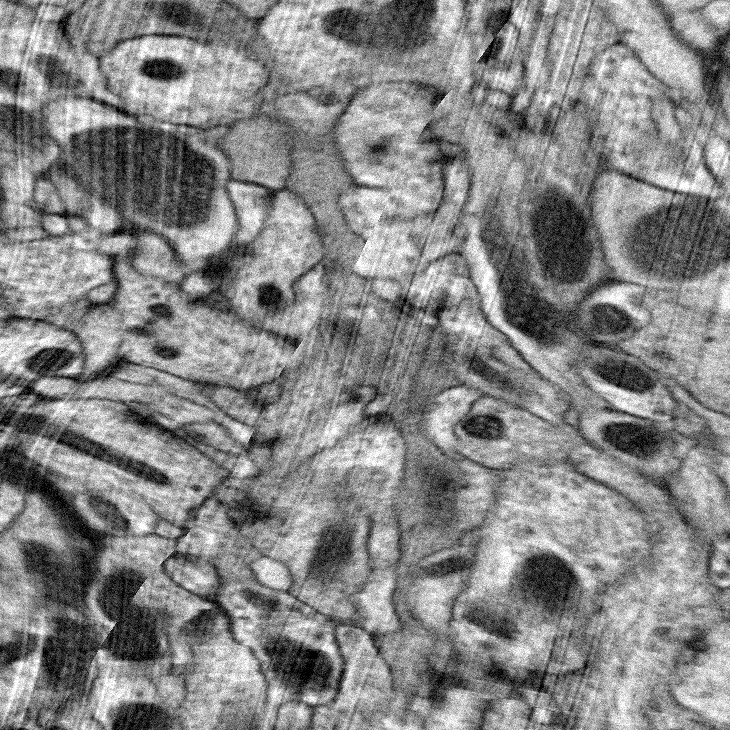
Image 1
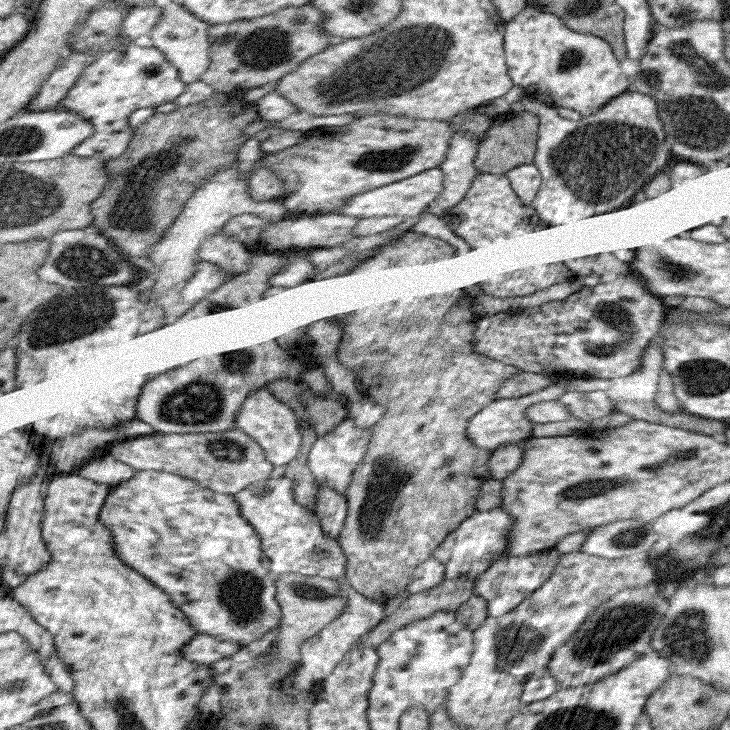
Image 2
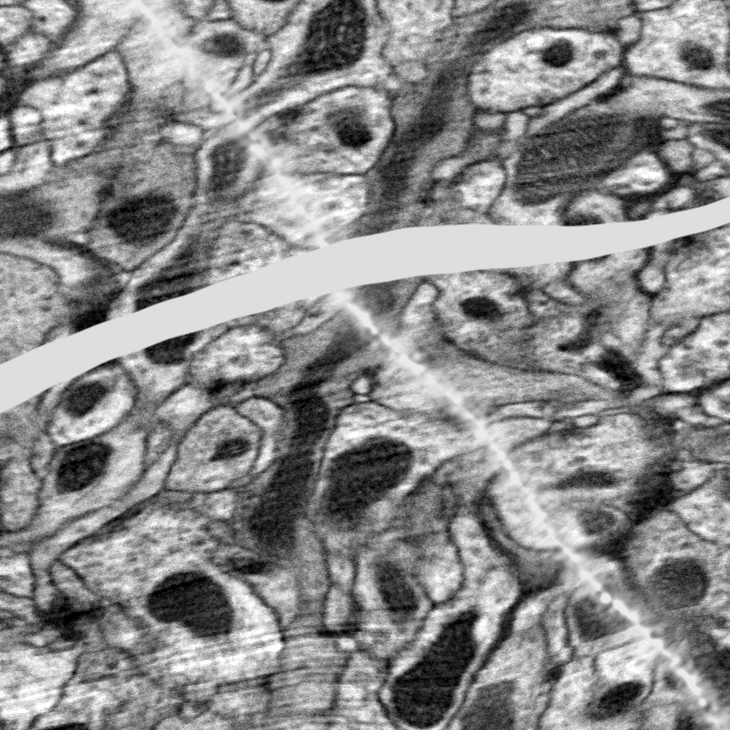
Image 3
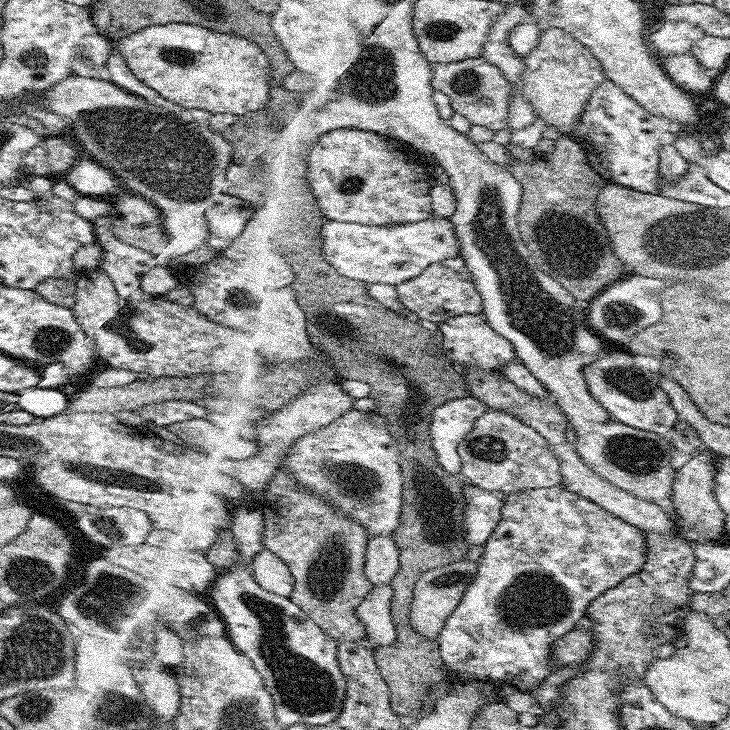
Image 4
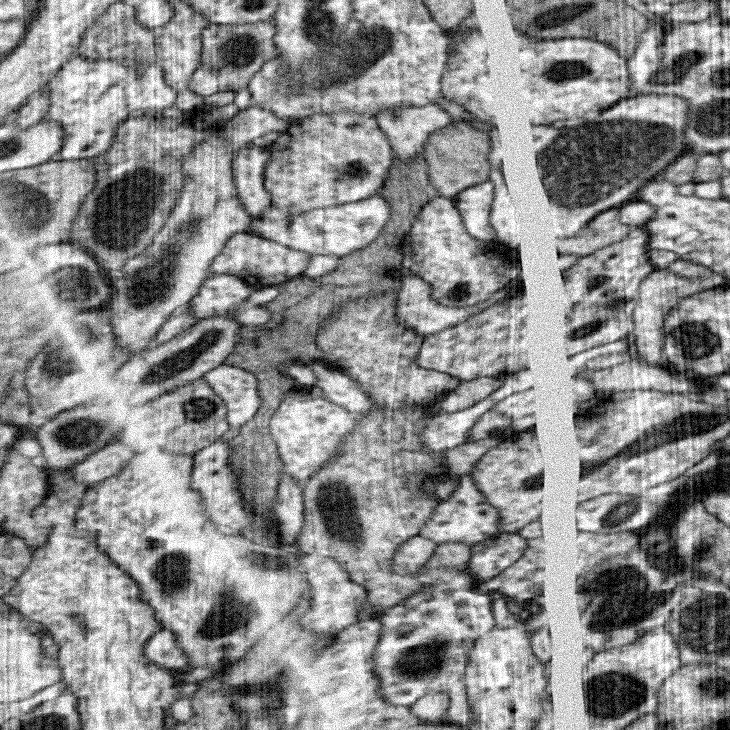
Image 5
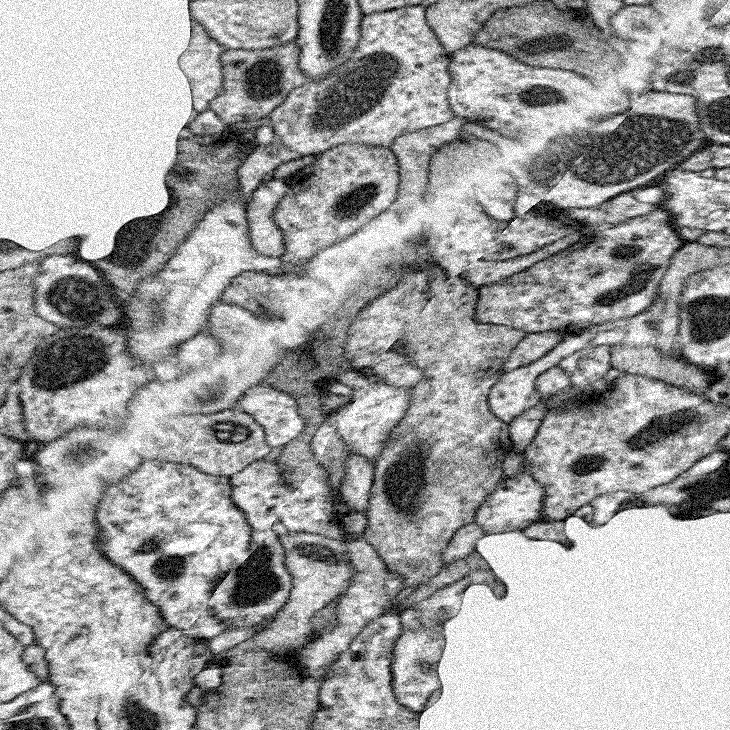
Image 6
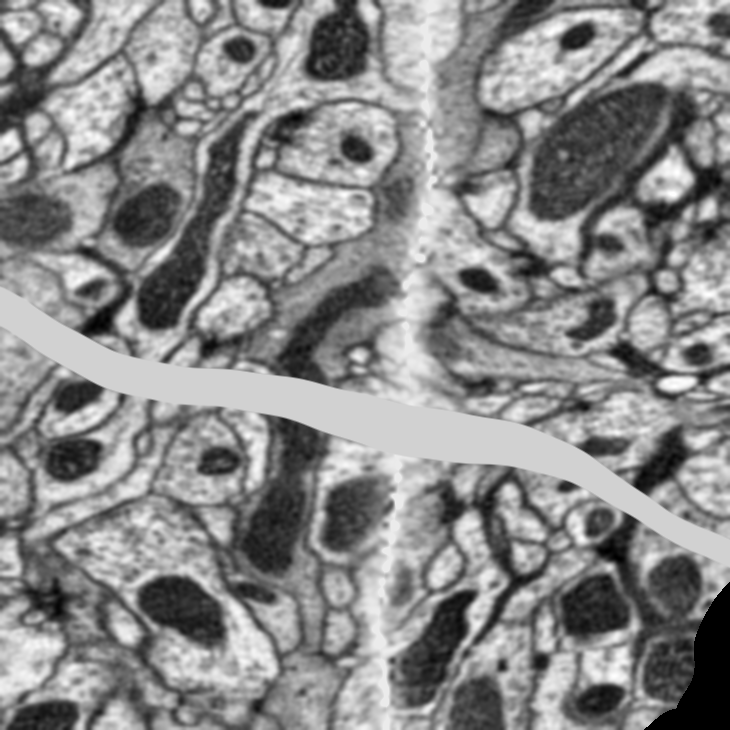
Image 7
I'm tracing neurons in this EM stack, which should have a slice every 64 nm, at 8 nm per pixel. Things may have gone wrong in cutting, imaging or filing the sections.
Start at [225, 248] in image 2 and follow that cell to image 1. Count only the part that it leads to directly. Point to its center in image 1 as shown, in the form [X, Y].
[463, 327]

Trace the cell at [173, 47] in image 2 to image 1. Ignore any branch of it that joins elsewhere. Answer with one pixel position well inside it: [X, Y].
[531, 30]

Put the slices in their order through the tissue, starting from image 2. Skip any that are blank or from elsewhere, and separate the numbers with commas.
2, 6, 5, 1, 4, 7, 3

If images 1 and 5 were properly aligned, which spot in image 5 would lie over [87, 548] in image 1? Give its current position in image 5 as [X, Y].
[649, 541]

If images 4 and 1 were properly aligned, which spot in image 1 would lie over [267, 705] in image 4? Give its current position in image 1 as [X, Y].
[263, 688]

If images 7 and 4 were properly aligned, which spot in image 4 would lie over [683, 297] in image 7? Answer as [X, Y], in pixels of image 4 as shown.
[73, 270]

